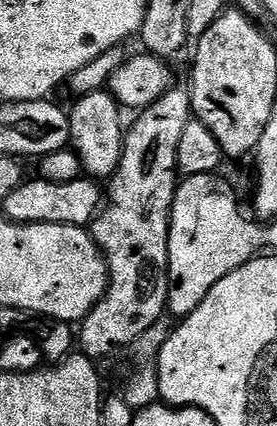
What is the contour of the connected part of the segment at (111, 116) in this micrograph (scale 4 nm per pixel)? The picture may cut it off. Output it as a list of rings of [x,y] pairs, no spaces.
[[[103,88],[77,98],[73,103],[75,105],[69,106],[68,109],[68,145],[73,153],[79,157],[79,163],[82,164],[81,172],[90,179],[113,177],[122,158],[122,146],[124,144],[124,124],[122,125],[124,110],[120,102],[114,97],[113,92]]]

